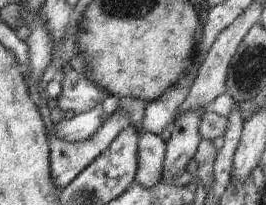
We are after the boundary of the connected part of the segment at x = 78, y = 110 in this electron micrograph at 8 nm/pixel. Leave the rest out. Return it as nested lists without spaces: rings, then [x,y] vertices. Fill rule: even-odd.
[[[71,67],[59,73],[57,79],[60,81],[61,91],[56,98],[56,108],[68,115],[85,113],[99,105],[105,98],[98,87]]]

